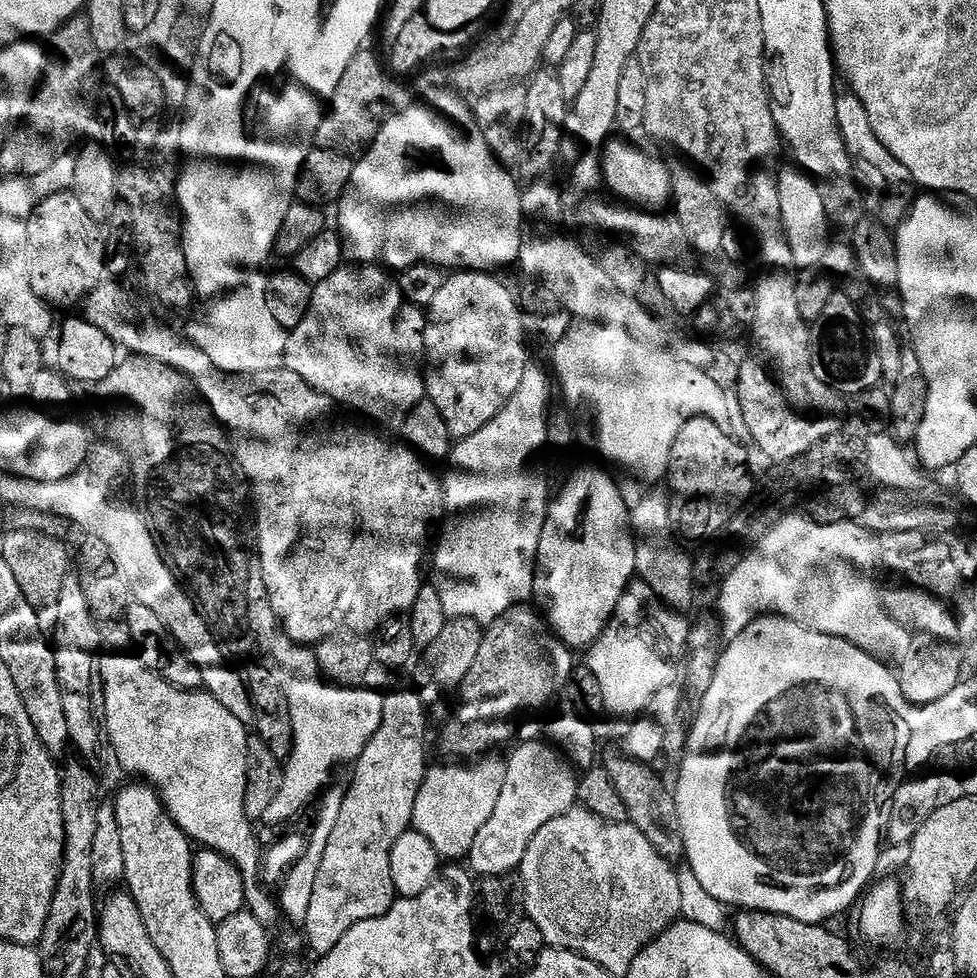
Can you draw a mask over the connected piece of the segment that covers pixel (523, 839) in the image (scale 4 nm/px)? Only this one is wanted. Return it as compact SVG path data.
M544 742L521 743L516 747L511 749L512 757L506 760L498 806L494 806L490 822L478 830L478 838L474 838L474 846L466 857L467 863L472 863L471 871L480 878L515 873L534 834L538 834L538 830L551 820L566 814L577 803L577 773L565 763L555 747Z

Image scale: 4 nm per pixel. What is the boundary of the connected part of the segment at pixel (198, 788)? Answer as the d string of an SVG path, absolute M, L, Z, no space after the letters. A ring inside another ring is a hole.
M112 652L109 656L106 654L100 656L100 673L102 674L102 686L104 687L104 731L106 733L107 743L112 743L112 752L116 755L116 760L129 772L129 777L139 778L143 783L152 785L156 793L160 795L160 801L164 803L164 808L168 812L171 820L177 824L181 830L188 835L188 839L199 845L200 848L209 848L218 854L222 854L230 862L234 862L234 866L238 866L238 870L242 874L242 882L246 890L246 898L244 903L247 911L254 914L254 918L258 918L258 922L262 922L269 930L275 929L275 924L282 920L280 905L266 889L260 885L260 855L262 849L256 840L256 832L254 831L253 821L248 819L246 810L244 809L244 794L246 792L246 750L250 739L249 729L234 715L230 714L230 710L226 710L226 706L222 706L222 702L218 702L218 698L214 698L206 690L197 690L194 692L184 692L180 688L170 686L162 678L158 678L150 670L146 670L146 666L140 661L140 657L135 654L127 656L124 652Z

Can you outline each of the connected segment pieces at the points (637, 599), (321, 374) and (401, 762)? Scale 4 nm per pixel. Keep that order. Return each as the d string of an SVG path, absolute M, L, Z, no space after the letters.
M633 579L632 583L622 594L606 630L592 643L592 647L587 649L586 667L598 678L598 683L602 685L604 695L604 710L610 717L628 716L635 718L648 708L650 698L662 690L662 686L673 683L677 679L678 669L685 659L688 650L688 630L689 621L684 621L683 615L677 614L669 608L646 586L642 579Z
M342 266L337 272L330 274L330 278L315 285L312 289L310 310L306 310L306 318L302 318L302 322L298 322L298 326L289 331L284 367L294 374L298 374L298 378L302 378L310 386L314 386L314 390L326 394L337 405L345 404L346 407L353 408L354 411L361 412L362 415L369 416L372 420L400 422L410 414L410 410L414 410L414 406L418 406L418 402L422 402L426 398L424 390L424 366L426 363L424 358L424 325L426 316L421 309L405 298L399 283L393 277L391 280L387 275L391 276L380 266Z
M411 687L387 693L382 726L378 726L366 750L354 761L352 785L347 785L338 822L334 822L330 842L326 842L310 910L302 925L307 947L313 948L317 957L334 950L342 942L342 934L358 926L358 922L386 914L398 899L394 878L390 878L390 850L412 828L414 802L430 764L424 741L428 732L424 712L426 705Z

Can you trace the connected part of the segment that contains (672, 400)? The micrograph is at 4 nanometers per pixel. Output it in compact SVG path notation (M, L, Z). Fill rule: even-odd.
M576 322L568 329L568 333L561 339L555 341L552 347L552 368L556 371L556 376L560 379L560 388L564 391L564 396L569 400L567 403L580 404L585 400L590 407L596 411L596 440L600 443L600 452L612 464L621 464L630 475L636 480L641 480L646 486L656 486L656 484L665 479L670 466L670 450L674 446L675 440L678 438L678 433L682 430L682 426L686 426L686 422L690 422L696 416L705 416L710 418L710 422L717 424L722 430L732 432L732 416L734 420L734 400L728 397L728 392L715 380L711 375L711 371L699 368L698 366L690 366L690 362L686 362L675 351L667 352L664 348L656 348L655 343L647 340L640 340L634 334L630 334L625 328L619 328L613 324L601 324L599 322Z

